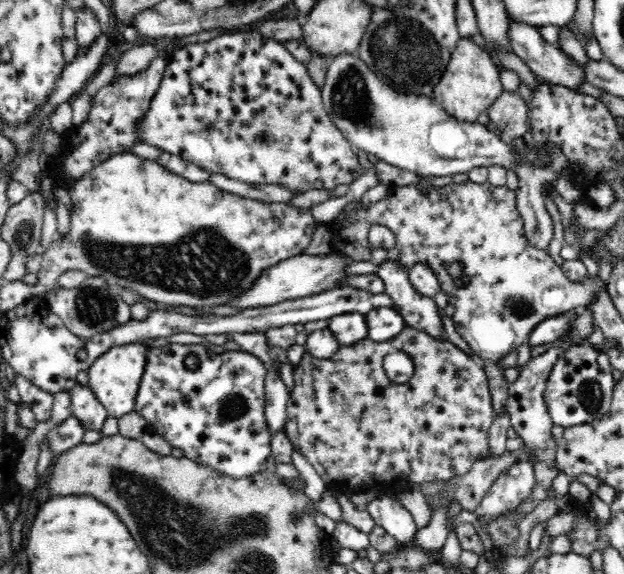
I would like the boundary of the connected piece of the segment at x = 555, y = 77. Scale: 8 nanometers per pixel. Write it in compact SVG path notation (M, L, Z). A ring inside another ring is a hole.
M508 16L509 31L507 31L507 40L509 40L510 49L515 52L524 62L549 84L562 85L567 88L577 87L584 81L582 66L579 66L567 54L561 53L558 49L547 44L541 36L536 26L527 23L520 23Z

